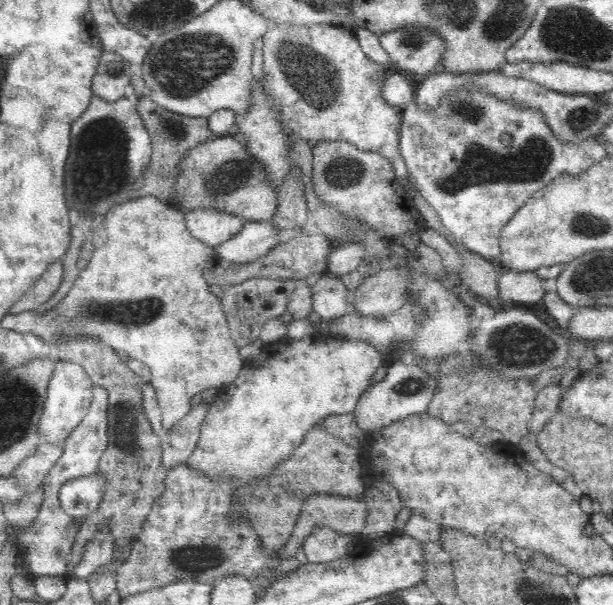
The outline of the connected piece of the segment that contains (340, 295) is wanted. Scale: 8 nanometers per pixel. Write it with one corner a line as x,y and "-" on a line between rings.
322,274
313,288
312,311
325,321
349,312
348,289
341,278

